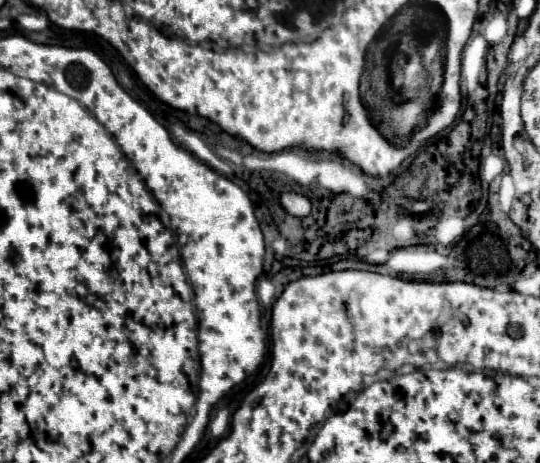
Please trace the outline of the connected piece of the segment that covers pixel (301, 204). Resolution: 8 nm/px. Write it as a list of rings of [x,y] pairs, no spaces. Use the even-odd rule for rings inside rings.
[[[290,192],[288,196],[280,196],[280,202],[286,208],[286,212],[290,212],[292,216],[308,216],[312,210],[310,200],[296,192]]]

